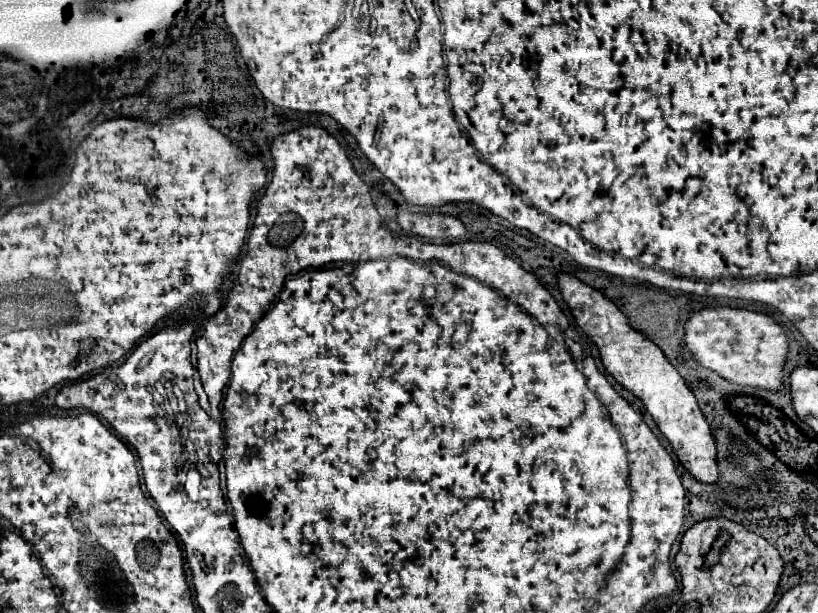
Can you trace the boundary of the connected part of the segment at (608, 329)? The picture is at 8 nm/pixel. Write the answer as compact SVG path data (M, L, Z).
M558 275L558 285L564 295L566 305L576 317L578 327L596 343L600 349L602 365L606 371L628 391L640 397L660 427L660 431L670 441L674 453L680 463L702 483L716 483L718 479L718 463L716 463L716 445L710 433L710 425L706 423L702 411L698 409L694 393L688 389L678 371L664 357L662 349L656 347L648 337L634 331L628 325L624 313L600 291L588 287L586 283L574 279L572 275Z

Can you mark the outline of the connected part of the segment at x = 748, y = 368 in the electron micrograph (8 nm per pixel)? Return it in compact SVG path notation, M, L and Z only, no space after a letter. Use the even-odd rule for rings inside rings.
M710 307L692 313L684 325L686 347L692 357L716 375L748 387L760 387L764 391L778 393L784 389L782 369L788 359L788 339L784 329L765 313L732 309L732 307Z

